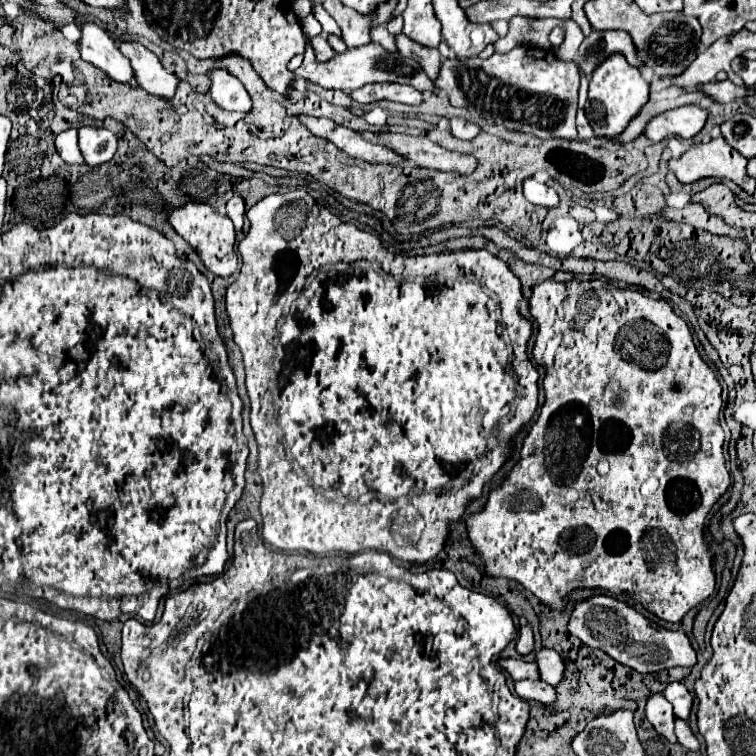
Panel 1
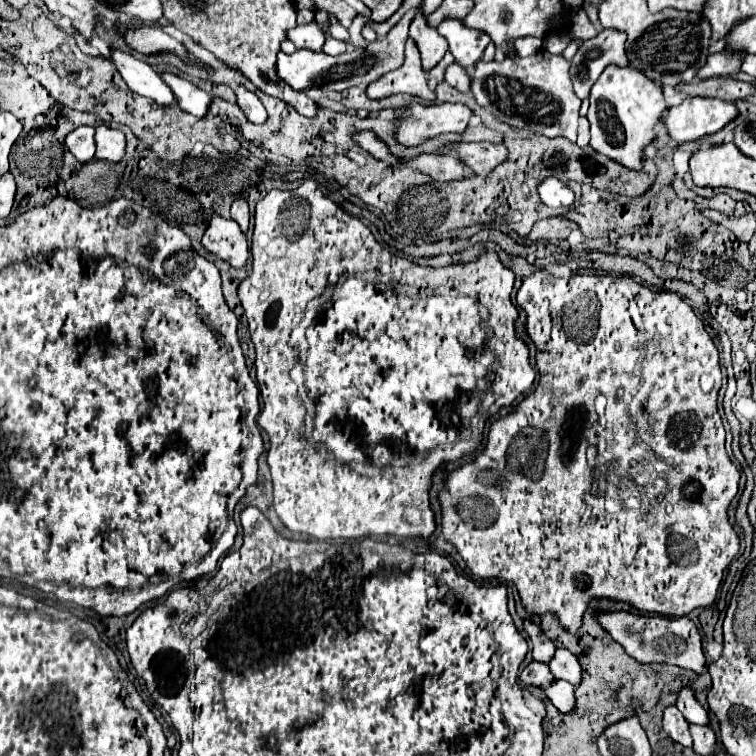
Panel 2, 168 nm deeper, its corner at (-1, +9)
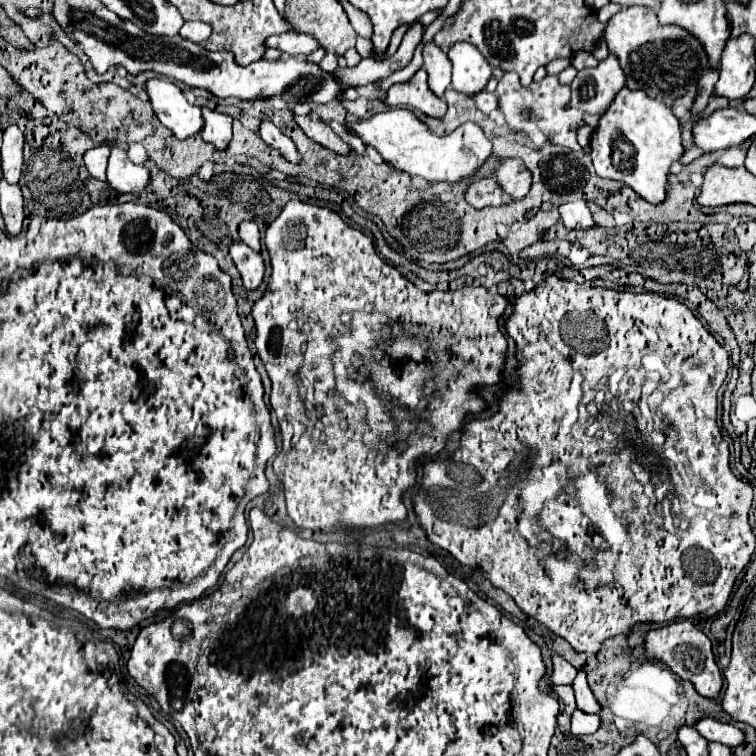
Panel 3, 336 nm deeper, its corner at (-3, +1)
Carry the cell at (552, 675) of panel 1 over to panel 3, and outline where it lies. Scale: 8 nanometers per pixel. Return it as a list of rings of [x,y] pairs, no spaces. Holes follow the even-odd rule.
[[[580,671],[574,679],[574,693],[576,693],[576,703],[578,703],[578,709],[584,711],[584,713],[600,713],[602,711],[602,705],[598,703],[598,699],[594,697],[588,681],[586,681],[586,673]]]

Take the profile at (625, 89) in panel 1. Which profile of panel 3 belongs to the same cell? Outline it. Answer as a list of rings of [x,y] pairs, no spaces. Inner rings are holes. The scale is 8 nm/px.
[[[628,87],[616,95],[610,109],[602,115],[598,127],[594,129],[590,149],[592,163],[600,177],[622,181],[654,205],[664,203],[670,167],[684,155],[680,123],[672,109],[656,99],[650,99],[644,91],[632,91]]]

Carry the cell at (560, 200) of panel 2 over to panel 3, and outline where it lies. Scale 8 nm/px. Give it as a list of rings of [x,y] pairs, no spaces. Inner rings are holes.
[[[572,201],[560,205],[560,215],[566,225],[566,229],[592,229],[596,227],[596,221],[592,219],[592,213],[586,205],[586,201]]]

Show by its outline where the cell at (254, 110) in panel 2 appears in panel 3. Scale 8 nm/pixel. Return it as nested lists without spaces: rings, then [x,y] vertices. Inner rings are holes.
[[[262,121],[260,125],[260,137],[264,139],[264,143],[268,143],[272,149],[280,151],[280,155],[290,161],[290,163],[302,163],[302,155],[298,153],[294,141],[290,137],[286,137],[274,123],[270,121]]]

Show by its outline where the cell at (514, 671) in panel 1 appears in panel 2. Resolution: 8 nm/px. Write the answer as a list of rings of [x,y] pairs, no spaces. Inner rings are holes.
[[[530,661],[524,667],[524,671],[520,673],[520,683],[522,685],[534,685],[534,687],[538,687],[538,685],[542,685],[546,681],[554,681],[554,677],[552,677],[552,673],[550,673],[550,669],[548,669],[546,663]]]

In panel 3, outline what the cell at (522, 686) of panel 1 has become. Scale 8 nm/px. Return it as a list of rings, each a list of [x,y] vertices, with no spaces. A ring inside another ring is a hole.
[[[574,711],[572,715],[572,733],[578,735],[588,735],[588,733],[596,733],[600,727],[600,717],[598,715],[588,715],[582,711]]]

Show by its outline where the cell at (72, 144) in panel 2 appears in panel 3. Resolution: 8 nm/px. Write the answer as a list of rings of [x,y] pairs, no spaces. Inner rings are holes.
[[[98,145],[94,149],[90,149],[86,155],[84,155],[84,163],[90,171],[90,175],[94,179],[100,179],[100,181],[106,181],[106,165],[108,165],[108,155],[110,155],[110,145]]]

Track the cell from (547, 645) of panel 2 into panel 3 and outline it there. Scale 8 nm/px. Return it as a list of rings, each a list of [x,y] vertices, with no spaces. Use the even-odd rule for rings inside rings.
[[[560,655],[552,657],[552,673],[550,673],[550,677],[552,677],[552,681],[556,685],[572,685],[572,679],[576,677],[576,673],[578,671],[566,659],[562,659]]]

